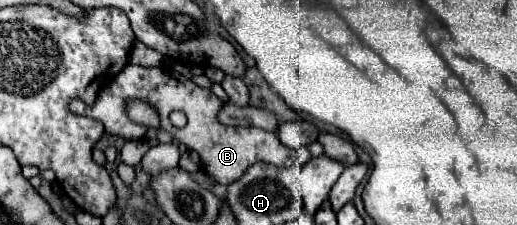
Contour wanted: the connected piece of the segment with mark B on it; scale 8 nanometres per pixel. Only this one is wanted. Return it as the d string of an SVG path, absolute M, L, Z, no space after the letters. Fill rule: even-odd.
M127 64L109 86L105 86L93 106L85 104L79 98L73 98L69 102L69 112L79 114L79 116L89 116L95 120L101 120L105 124L105 132L111 136L119 136L125 140L143 140L151 136L151 130L143 124L133 122L127 116L127 104L129 100L143 100L149 106L153 106L159 114L161 128L173 134L177 142L183 142L189 150L195 150L201 158L201 168L211 174L219 184L231 184L239 180L245 170L255 164L255 162L267 162L275 166L293 166L295 164L295 150L289 146L283 146L279 138L273 132L253 128L253 126L223 126L217 120L217 112L221 108L221 100L209 90L197 86L193 80L175 74L167 68L143 68L135 64ZM173 110L181 110L187 114L187 126L185 128L175 128L169 120L169 114Z

